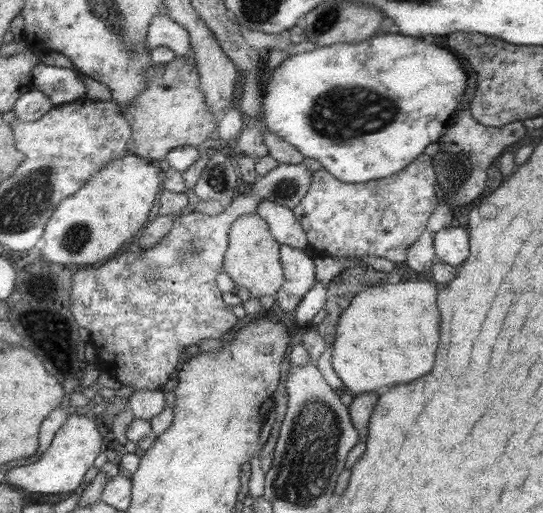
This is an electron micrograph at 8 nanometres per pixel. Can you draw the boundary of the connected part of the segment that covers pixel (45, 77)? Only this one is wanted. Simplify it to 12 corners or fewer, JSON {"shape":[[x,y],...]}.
{"shape":[[45,64],[34,67],[34,87],[53,106],[86,93],[76,71]]}

